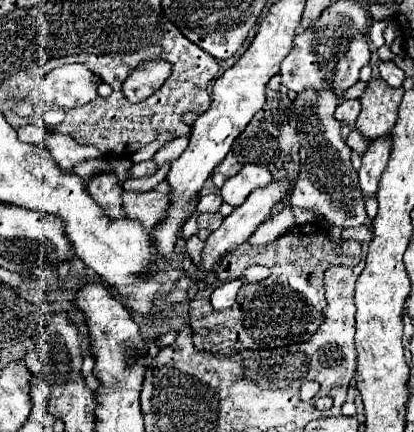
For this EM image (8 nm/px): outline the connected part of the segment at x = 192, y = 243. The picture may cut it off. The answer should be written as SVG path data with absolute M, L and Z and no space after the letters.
M194 234L186 240L186 252L190 254L193 263L198 264L201 260L201 253L204 248L204 242L200 242L200 238Z

